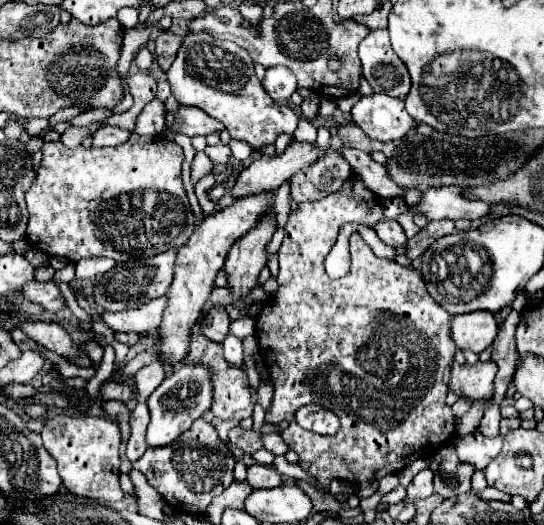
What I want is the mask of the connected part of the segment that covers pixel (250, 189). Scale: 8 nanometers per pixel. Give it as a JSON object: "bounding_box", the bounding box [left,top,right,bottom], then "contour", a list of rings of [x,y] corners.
{"bounding_box":[230,141,318,199],"contour":[[[298,141],[292,147],[288,147],[282,155],[274,157],[262,155],[262,159],[254,161],[238,175],[234,187],[230,189],[230,197],[240,199],[264,191],[276,191],[294,173],[312,165],[316,157],[318,157],[316,145]]]}

